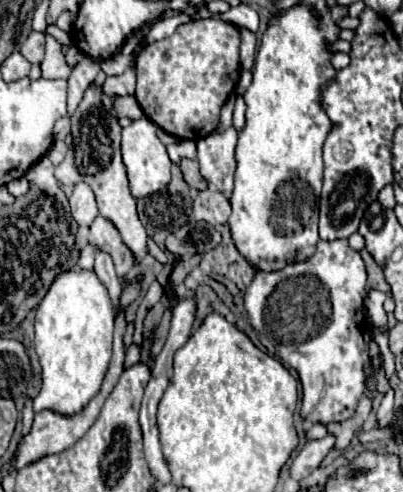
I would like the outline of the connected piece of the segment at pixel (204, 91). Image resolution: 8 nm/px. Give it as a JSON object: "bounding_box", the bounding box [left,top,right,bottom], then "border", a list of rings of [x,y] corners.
{"bounding_box":[135,18,241,140],"border":[[[201,18],[145,46],[135,60],[135,98],[145,116],[181,140],[201,140],[209,136],[217,128],[219,112],[241,74],[239,40],[239,28],[233,24],[217,18]]]}

